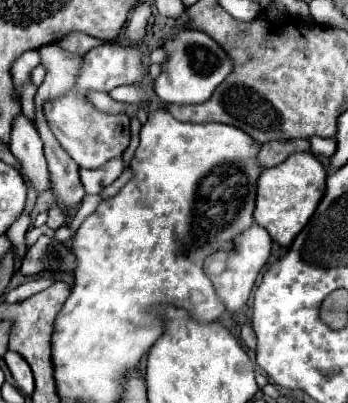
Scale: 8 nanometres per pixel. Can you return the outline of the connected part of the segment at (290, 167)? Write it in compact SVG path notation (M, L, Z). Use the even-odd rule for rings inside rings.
M311 152L291 154L285 162L265 168L257 180L257 202L255 202L255 222L263 226L271 238L289 248L295 236L313 216L323 192L325 192L325 168Z

